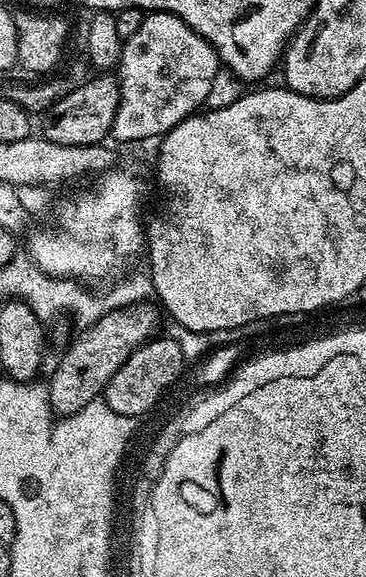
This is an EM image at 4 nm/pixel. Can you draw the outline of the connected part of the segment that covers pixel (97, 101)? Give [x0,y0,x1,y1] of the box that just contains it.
[42,72,119,146]

